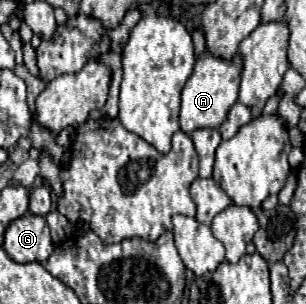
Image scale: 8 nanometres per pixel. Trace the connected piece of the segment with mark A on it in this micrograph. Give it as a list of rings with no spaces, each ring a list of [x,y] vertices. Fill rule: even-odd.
[[[204,50],[196,58],[194,72],[188,84],[182,90],[182,110],[180,110],[180,128],[190,134],[196,128],[218,128],[224,120],[228,110],[238,100],[238,86],[242,74],[242,56],[236,54],[232,60],[216,58],[208,50]]]

